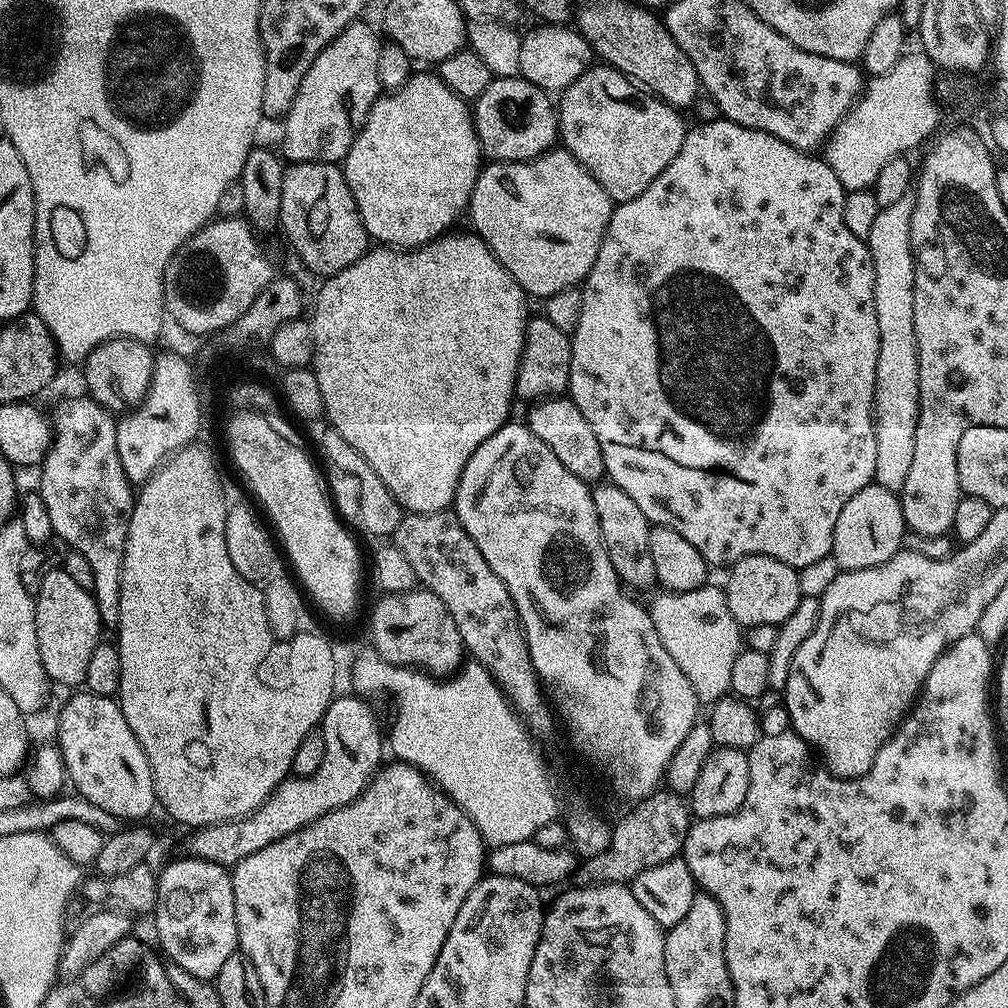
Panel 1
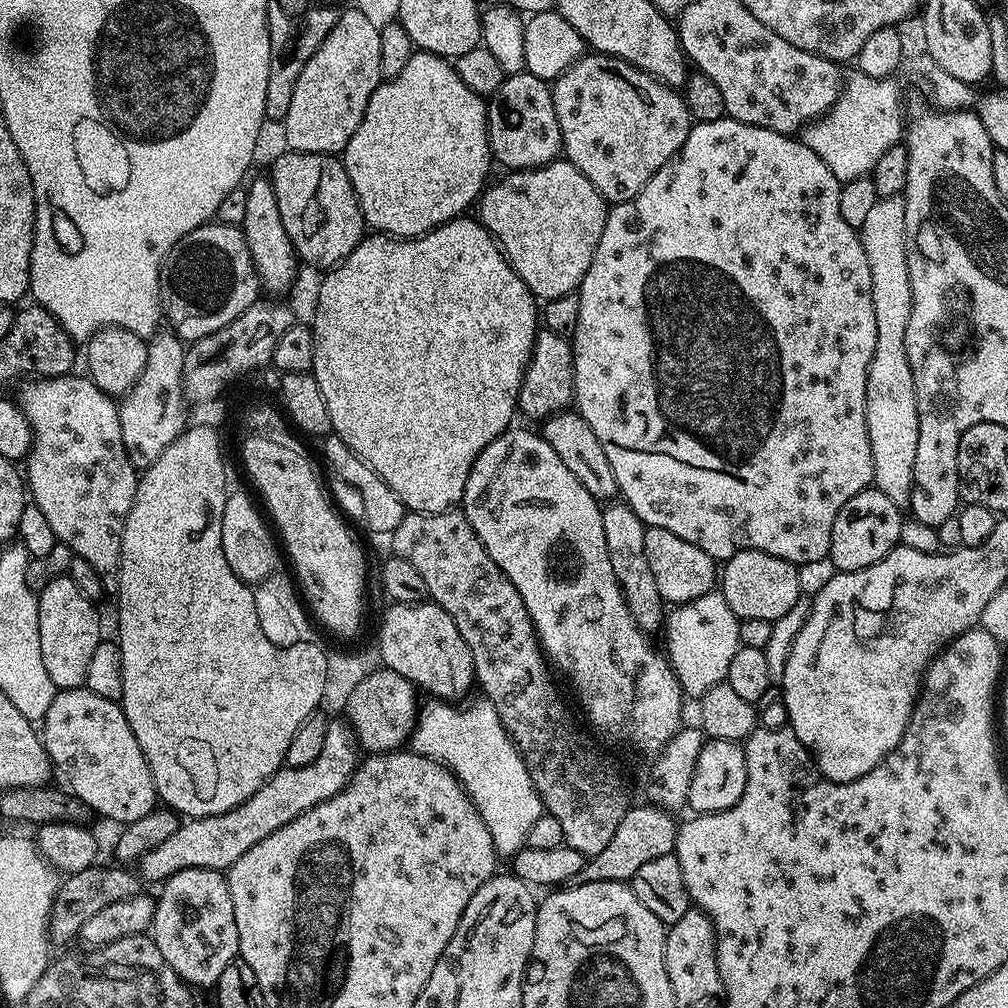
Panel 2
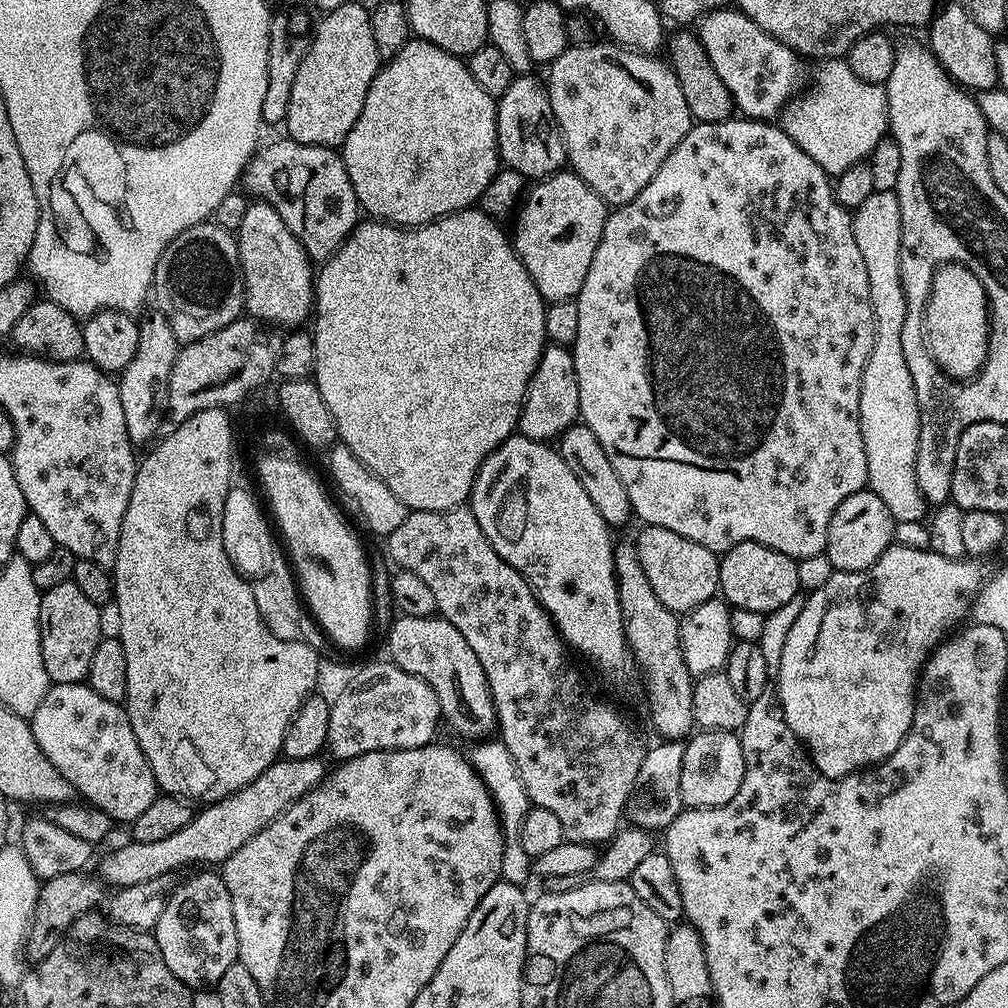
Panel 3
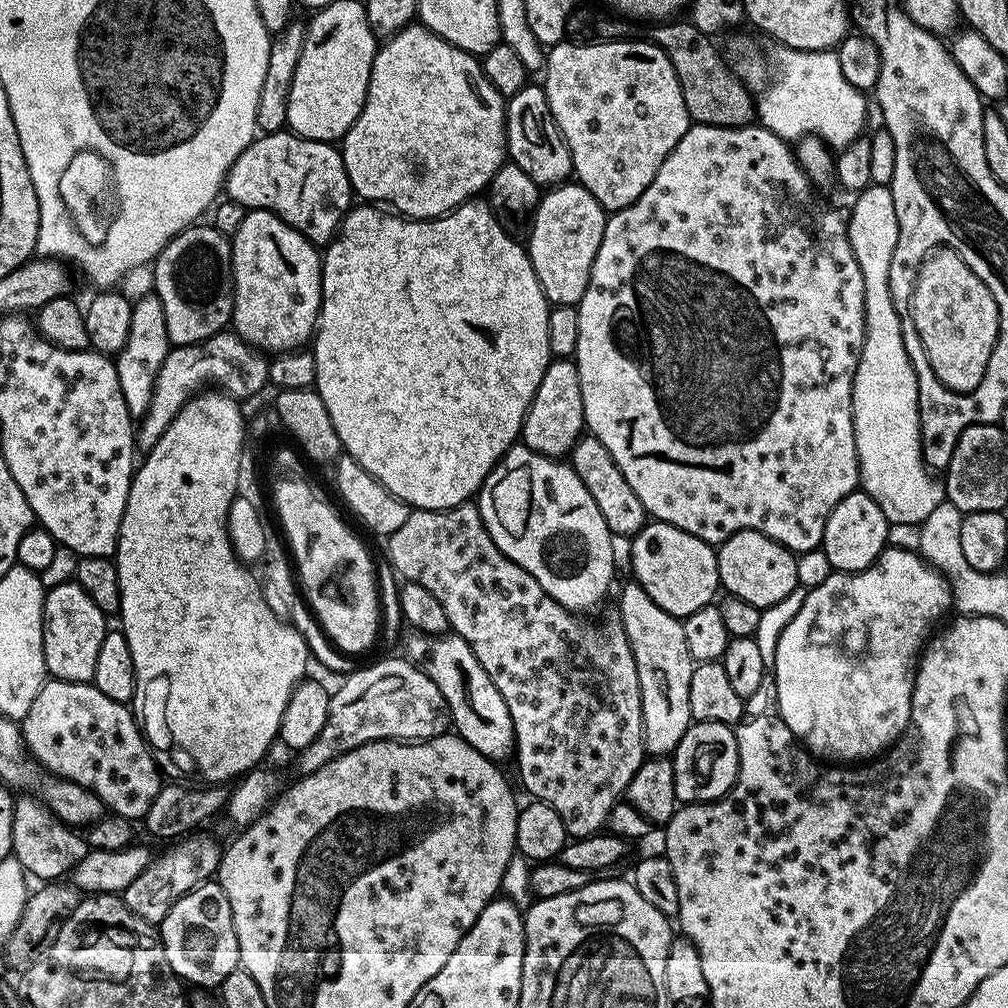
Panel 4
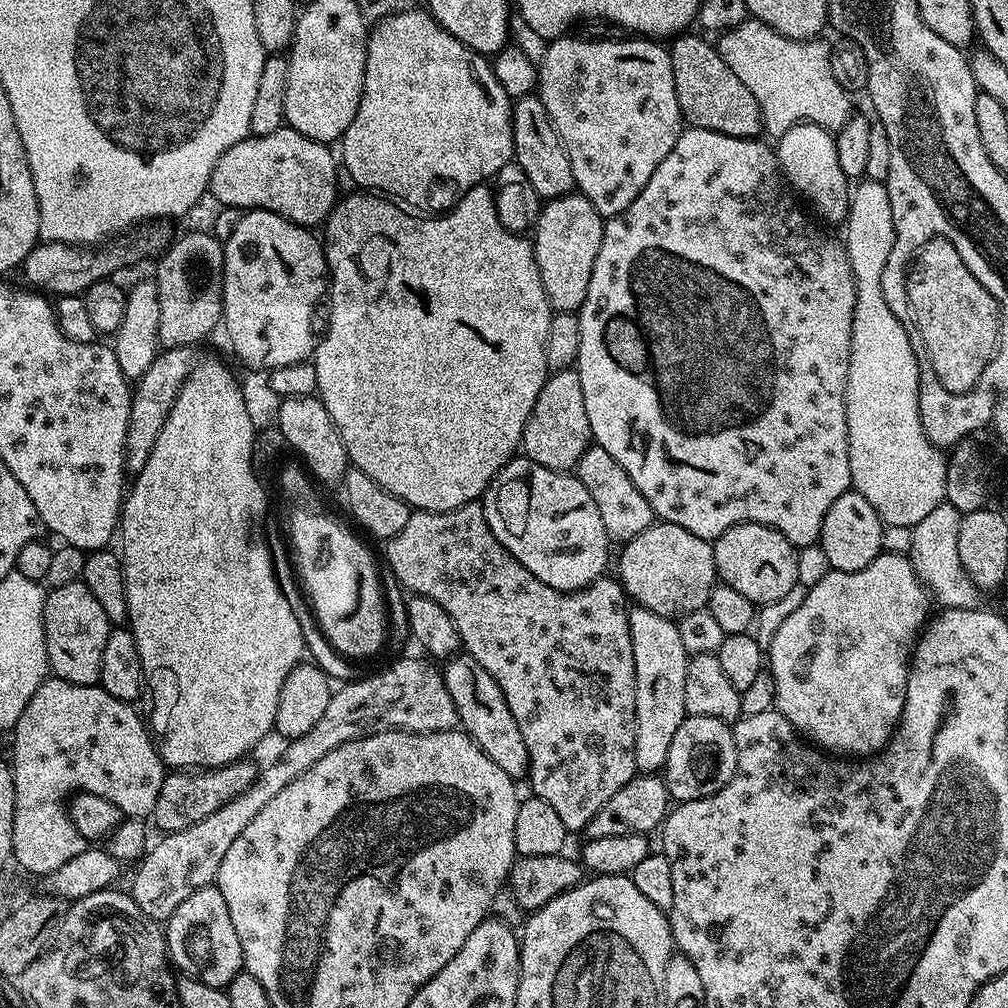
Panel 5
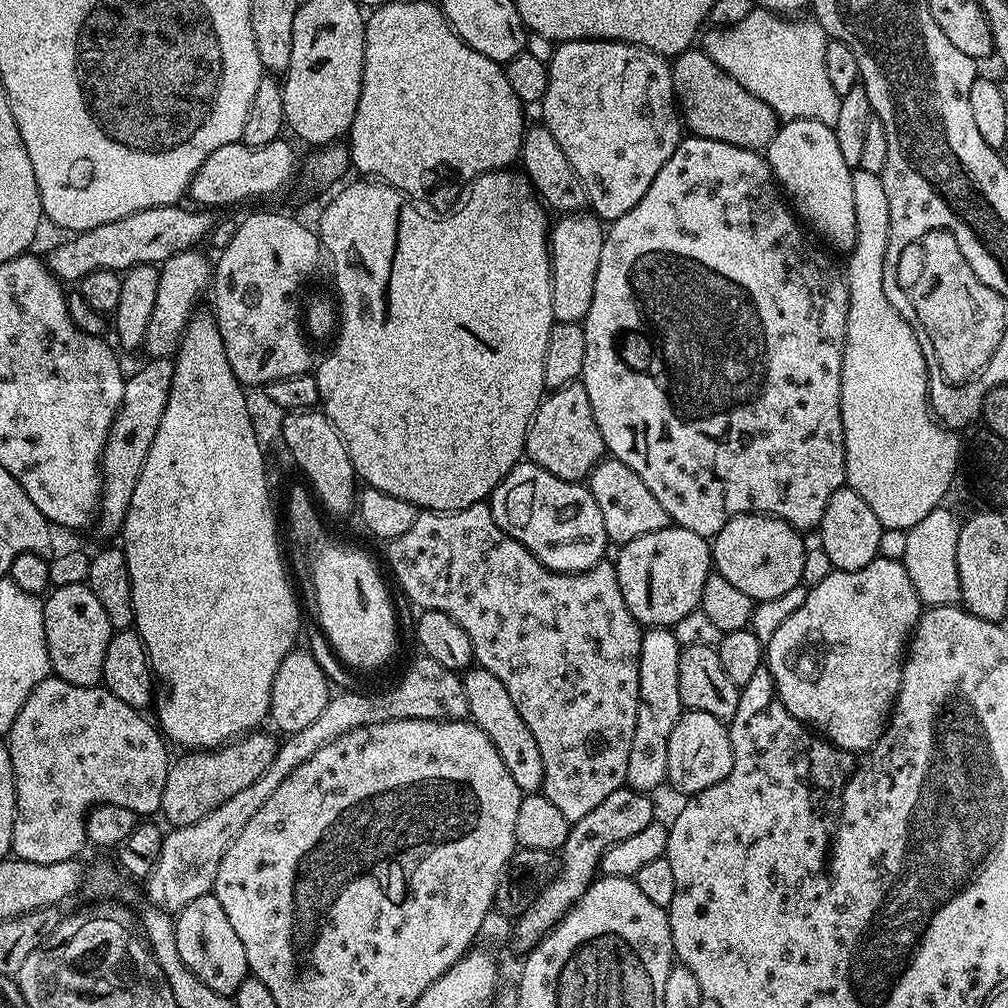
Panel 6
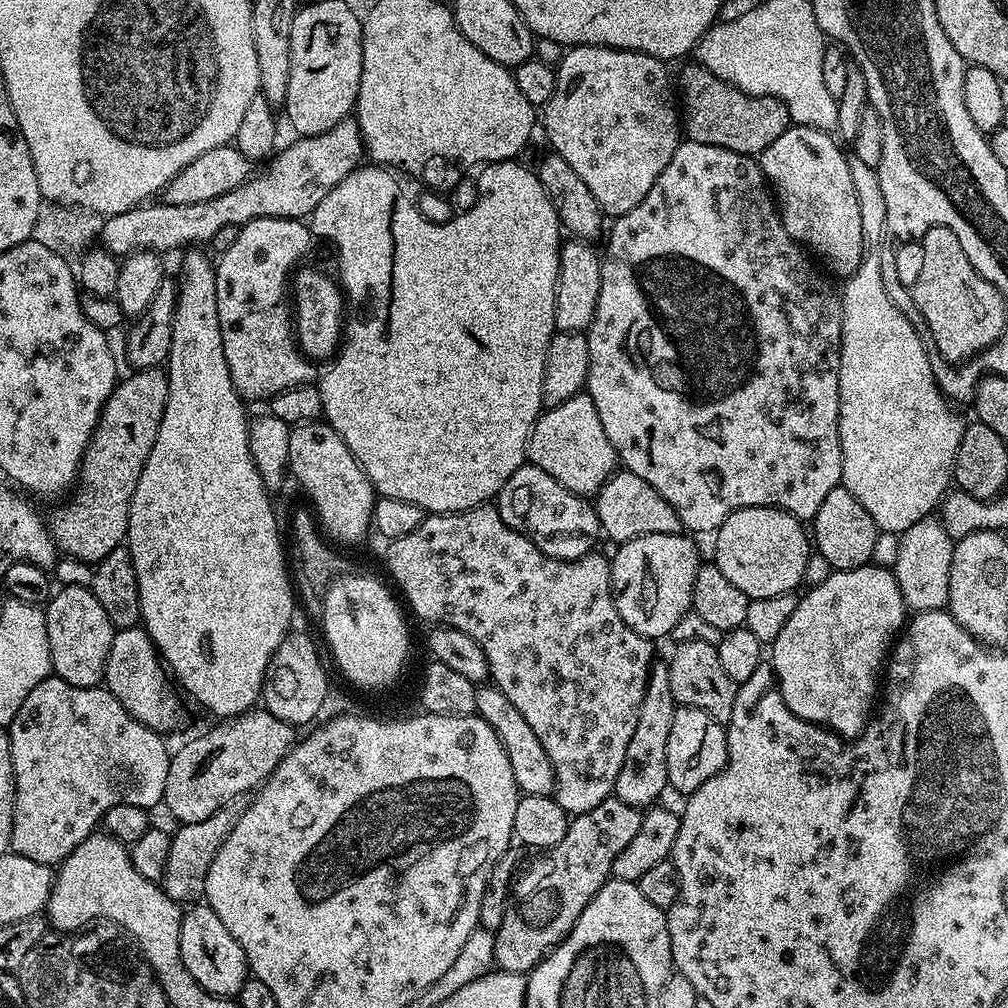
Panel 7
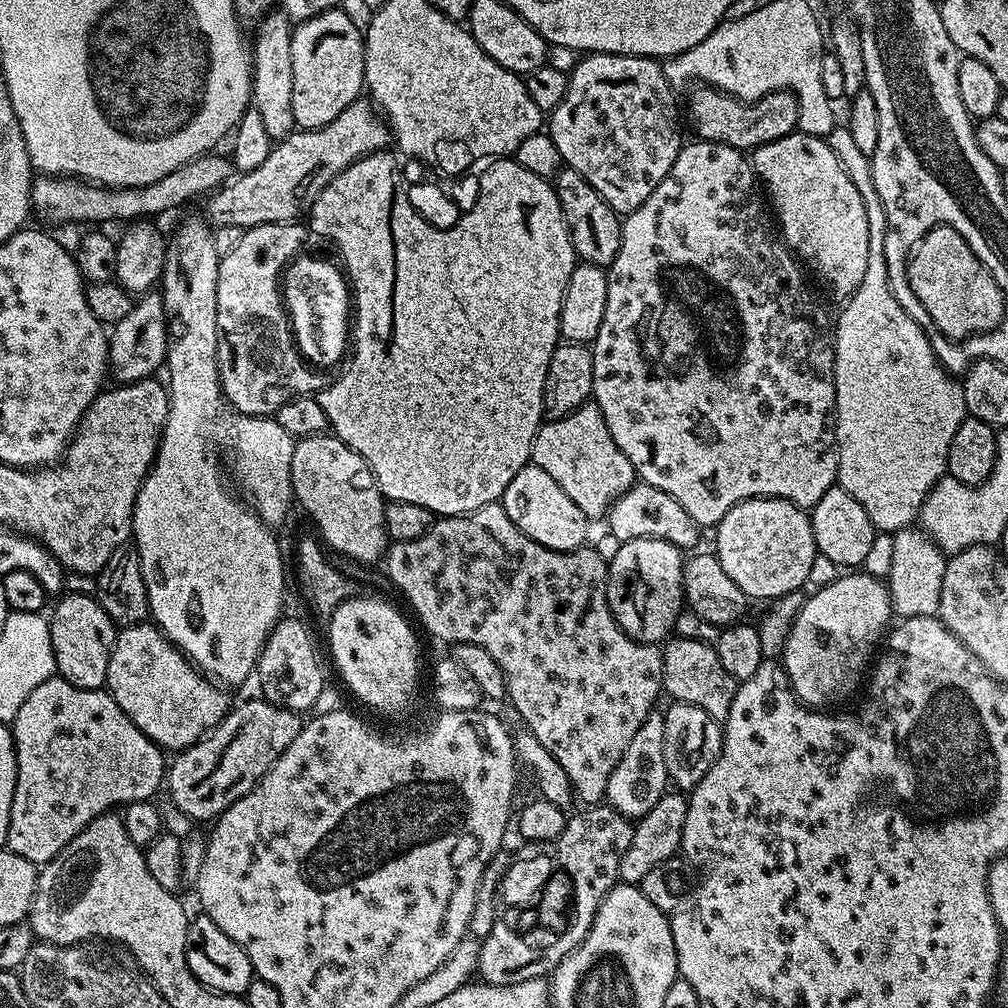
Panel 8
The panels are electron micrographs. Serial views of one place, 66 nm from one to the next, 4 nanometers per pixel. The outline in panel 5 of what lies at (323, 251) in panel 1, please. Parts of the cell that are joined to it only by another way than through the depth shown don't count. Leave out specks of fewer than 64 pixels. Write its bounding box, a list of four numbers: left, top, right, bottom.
[208,126,338,230]

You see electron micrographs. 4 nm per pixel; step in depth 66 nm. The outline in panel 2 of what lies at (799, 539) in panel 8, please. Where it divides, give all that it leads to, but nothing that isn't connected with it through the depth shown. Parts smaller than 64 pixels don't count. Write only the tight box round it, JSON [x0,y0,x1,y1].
[718,548,802,621]

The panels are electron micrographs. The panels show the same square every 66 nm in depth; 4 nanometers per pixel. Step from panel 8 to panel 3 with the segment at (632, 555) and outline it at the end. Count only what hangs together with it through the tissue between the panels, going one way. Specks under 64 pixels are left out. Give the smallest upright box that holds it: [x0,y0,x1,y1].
[634,524,720,614]

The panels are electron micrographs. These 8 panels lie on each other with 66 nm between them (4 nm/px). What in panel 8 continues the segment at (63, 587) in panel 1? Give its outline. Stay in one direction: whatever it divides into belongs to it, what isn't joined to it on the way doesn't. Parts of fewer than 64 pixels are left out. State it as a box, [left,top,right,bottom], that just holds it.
[50,594,117,689]

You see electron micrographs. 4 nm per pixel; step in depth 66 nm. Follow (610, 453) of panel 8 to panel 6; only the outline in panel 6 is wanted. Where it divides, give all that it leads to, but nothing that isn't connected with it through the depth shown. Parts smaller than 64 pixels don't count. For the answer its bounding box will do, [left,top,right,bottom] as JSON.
[524,383,605,481]

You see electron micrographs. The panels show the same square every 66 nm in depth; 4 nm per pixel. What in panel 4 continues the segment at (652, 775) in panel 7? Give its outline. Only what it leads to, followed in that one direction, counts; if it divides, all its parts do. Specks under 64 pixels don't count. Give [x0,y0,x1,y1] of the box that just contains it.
[620,582,694,758]

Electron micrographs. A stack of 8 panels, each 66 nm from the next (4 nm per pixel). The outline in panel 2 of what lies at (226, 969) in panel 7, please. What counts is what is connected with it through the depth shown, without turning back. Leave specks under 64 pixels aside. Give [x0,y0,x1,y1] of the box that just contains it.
[150,868,240,989]

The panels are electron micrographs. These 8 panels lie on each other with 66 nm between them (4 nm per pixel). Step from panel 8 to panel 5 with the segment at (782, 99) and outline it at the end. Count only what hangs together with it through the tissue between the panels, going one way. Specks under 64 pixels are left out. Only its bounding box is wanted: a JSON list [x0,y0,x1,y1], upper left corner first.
[668,33,763,137]

